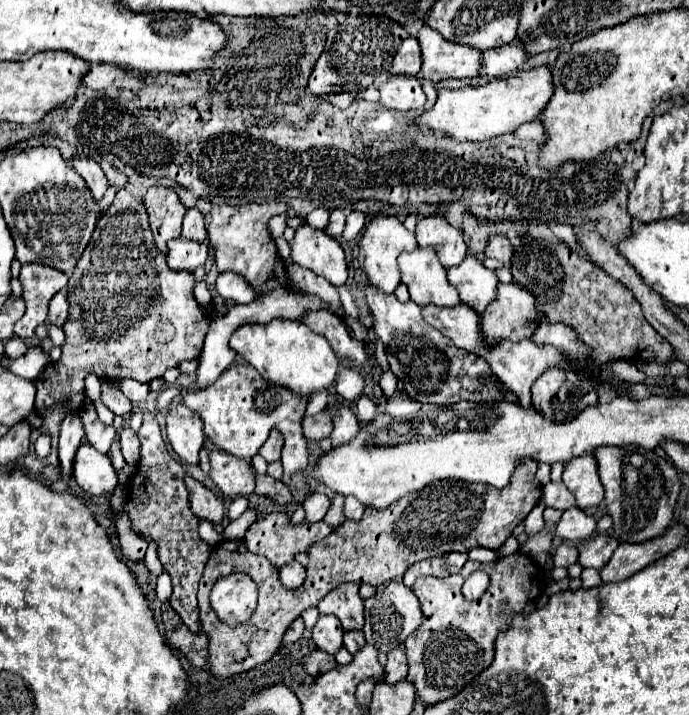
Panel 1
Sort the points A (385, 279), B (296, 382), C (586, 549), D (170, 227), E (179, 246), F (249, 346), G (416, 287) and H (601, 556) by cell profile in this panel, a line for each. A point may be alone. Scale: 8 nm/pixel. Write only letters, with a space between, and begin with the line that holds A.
A
B F
C H
D
E
G

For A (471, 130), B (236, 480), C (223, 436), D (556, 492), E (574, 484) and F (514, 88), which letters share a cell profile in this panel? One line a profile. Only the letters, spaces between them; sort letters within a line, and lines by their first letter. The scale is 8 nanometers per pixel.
A F
B
C
D
E

